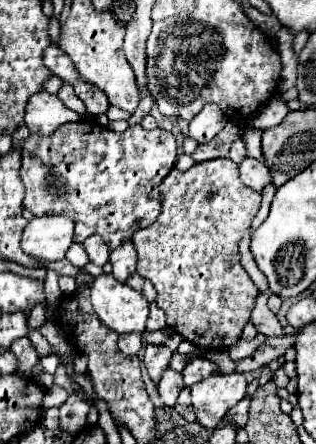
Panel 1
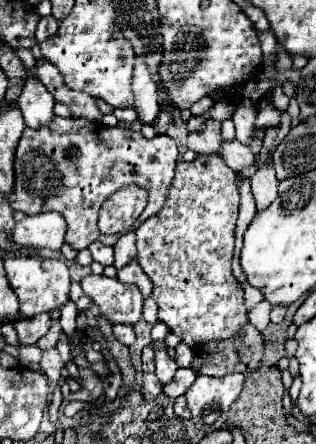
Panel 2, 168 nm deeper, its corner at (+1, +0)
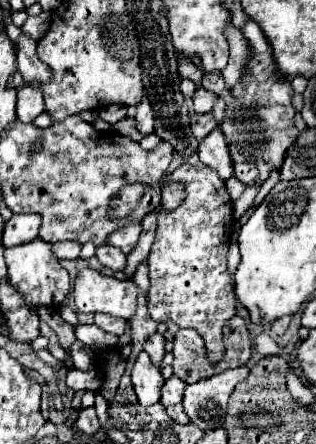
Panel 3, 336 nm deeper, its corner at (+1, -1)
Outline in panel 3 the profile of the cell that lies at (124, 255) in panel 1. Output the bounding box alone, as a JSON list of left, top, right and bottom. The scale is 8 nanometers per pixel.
[108,224,142,254]

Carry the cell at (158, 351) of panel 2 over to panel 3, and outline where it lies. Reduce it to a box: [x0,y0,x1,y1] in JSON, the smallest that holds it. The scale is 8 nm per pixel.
[144,332,166,368]

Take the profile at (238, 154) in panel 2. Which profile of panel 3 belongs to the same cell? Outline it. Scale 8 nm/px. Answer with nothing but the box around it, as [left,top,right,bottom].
[198,128,234,180]

